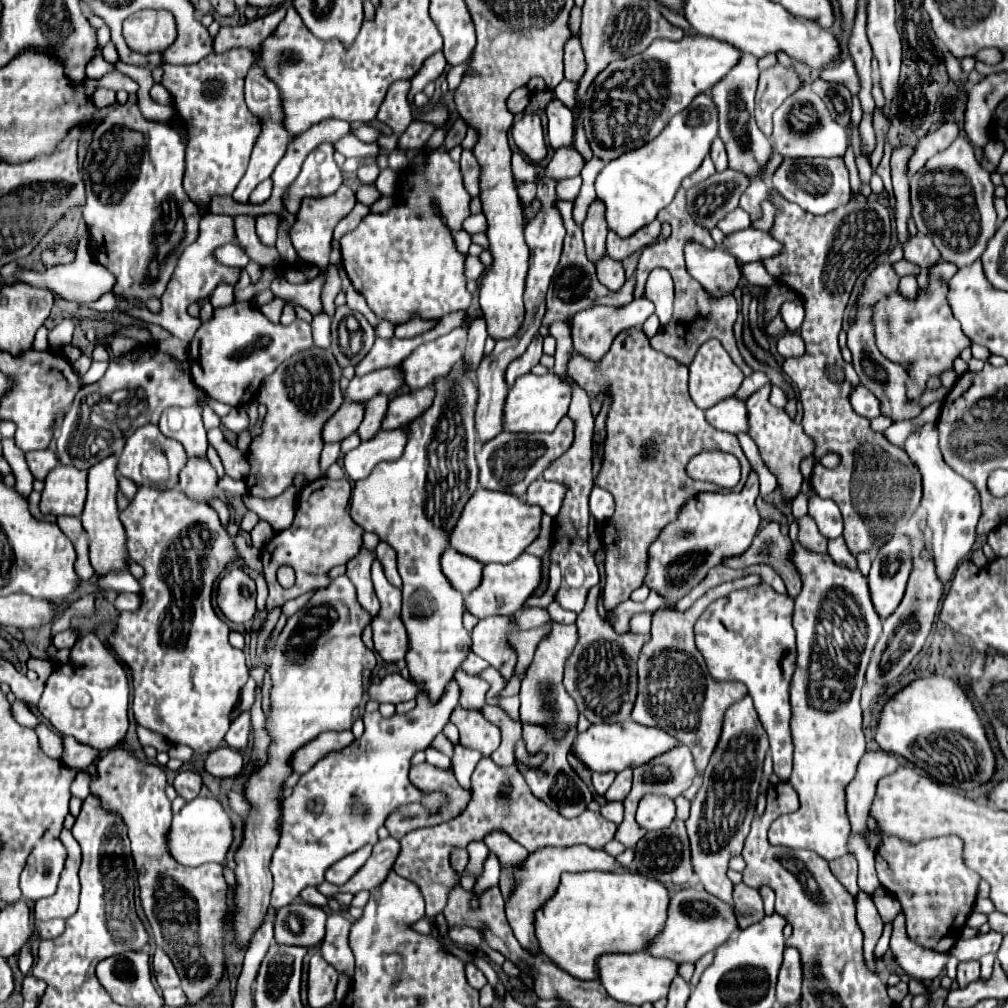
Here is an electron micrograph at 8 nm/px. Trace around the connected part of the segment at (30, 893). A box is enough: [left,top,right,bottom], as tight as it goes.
[21,839,65,901]

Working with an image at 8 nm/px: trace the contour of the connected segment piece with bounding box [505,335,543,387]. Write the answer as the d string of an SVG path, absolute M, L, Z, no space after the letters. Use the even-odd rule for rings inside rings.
M535 335L535 339L531 341L531 345L527 347L527 351L507 367L505 381L507 381L507 385L509 385L509 387L511 387L511 383L515 383L515 379L517 379L517 377L521 377L521 375L529 373L529 371L531 371L531 367L539 363L539 359L541 359L541 355L543 355L541 345L543 345L543 337L541 337L541 335Z

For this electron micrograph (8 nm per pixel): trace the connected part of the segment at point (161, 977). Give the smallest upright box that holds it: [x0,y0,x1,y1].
[153,949,179,989]

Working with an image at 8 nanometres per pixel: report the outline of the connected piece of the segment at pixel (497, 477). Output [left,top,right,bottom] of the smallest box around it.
[477,415,575,499]

